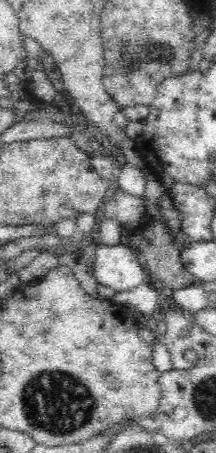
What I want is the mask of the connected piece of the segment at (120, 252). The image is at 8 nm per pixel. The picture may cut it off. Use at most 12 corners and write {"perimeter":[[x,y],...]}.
{"perimeter":[[126,240],[96,246],[93,275],[120,292],[145,282],[138,250]]}

